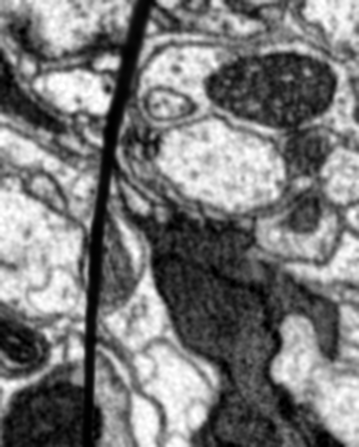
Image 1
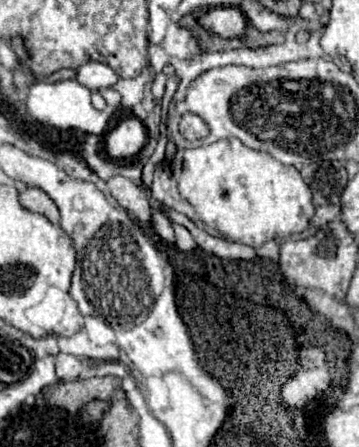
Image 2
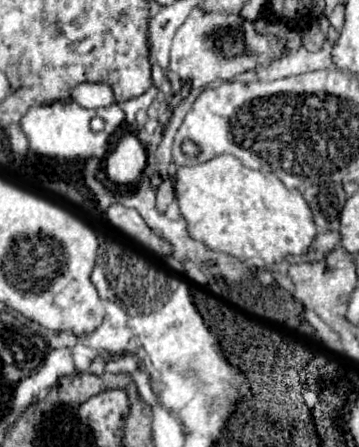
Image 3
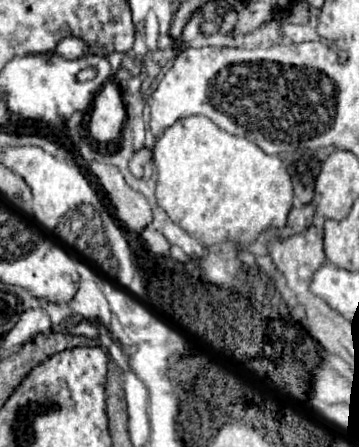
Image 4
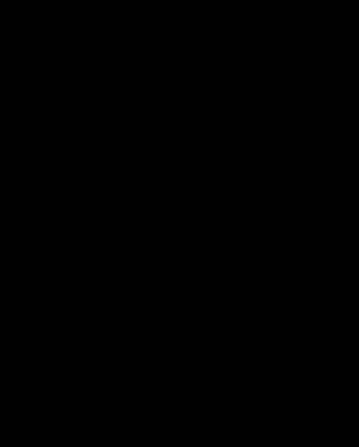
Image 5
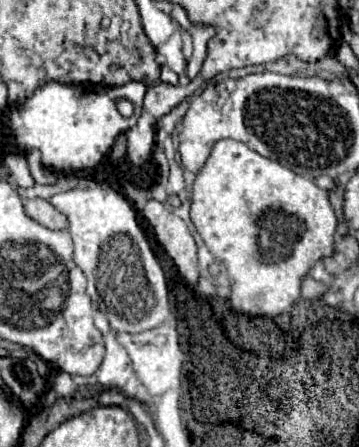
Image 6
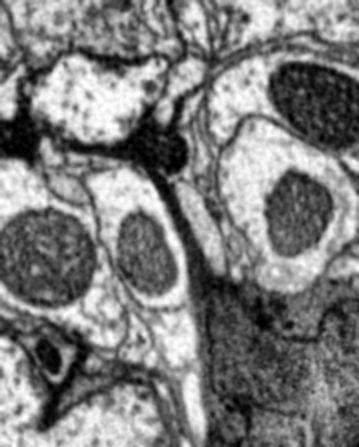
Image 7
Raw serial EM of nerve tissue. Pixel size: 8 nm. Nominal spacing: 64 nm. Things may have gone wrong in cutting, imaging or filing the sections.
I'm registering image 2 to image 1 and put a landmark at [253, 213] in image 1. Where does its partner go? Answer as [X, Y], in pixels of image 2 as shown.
[273, 237]

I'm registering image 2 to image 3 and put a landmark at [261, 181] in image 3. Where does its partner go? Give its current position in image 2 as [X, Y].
[261, 162]

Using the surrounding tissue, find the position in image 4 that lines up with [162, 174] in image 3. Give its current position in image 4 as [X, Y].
[140, 131]

